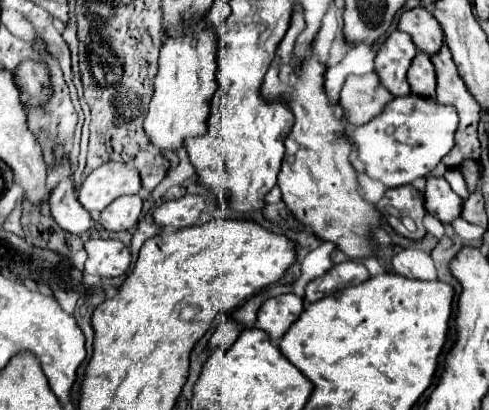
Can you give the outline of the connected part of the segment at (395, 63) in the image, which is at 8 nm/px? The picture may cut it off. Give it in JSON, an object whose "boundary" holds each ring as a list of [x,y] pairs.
{"boundary":[[[393,31],[379,49],[375,57],[375,73],[381,85],[393,97],[411,95],[411,87],[407,83],[407,69],[415,55],[417,49],[409,35],[405,35],[403,31]]]}

